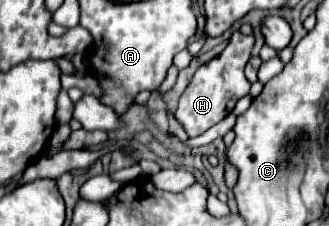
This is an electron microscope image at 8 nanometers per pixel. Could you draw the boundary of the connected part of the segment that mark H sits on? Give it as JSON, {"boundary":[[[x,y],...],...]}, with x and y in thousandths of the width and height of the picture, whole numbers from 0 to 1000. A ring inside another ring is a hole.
{"boundary":[[[711,137],[699,164],[693,208],[650,252],[644,270],[620,279],[584,341],[578,376],[547,429],[541,482],[529,518],[559,553],[578,606],[602,606],[657,544],[669,544],[693,500],[705,500],[717,447],[760,403],[760,367],[742,341],[742,288],[766,252],[766,208],[772,208],[772,155],[736,155],[729,137]]]}

